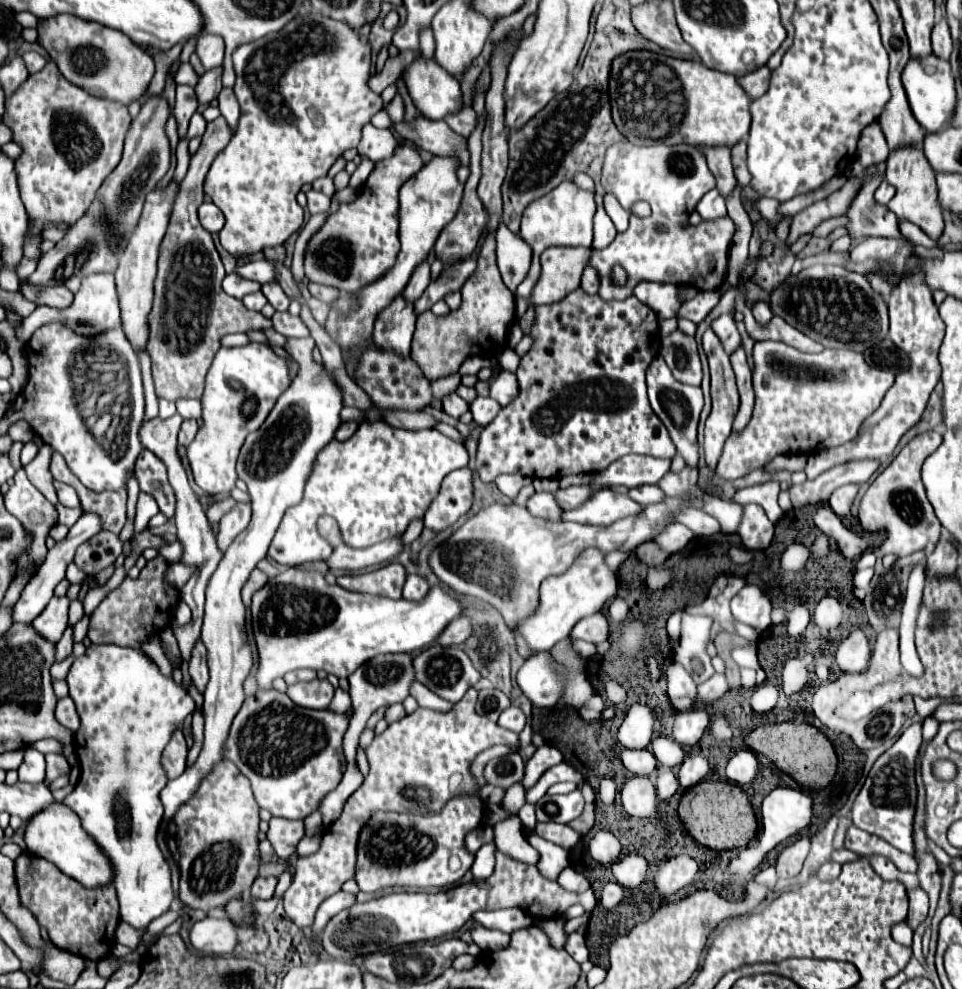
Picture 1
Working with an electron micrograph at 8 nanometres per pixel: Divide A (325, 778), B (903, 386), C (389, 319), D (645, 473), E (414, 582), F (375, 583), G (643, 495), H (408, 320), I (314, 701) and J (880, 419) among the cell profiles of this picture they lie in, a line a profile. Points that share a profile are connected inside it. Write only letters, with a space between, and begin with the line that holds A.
A
B J
C H
D
E
F
G
I

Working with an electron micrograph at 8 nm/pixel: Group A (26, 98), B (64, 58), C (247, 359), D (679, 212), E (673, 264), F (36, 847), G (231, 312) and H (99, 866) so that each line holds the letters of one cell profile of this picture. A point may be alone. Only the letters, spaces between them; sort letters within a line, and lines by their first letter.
A
B
C
D E
F H
G

